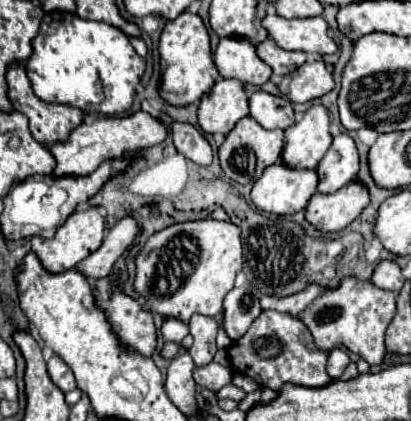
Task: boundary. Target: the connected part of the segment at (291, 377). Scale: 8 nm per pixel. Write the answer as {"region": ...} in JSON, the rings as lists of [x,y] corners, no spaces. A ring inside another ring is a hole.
{"region":[[[263,311],[243,335],[243,339],[235,341],[229,347],[229,357],[231,365],[239,373],[255,379],[261,387],[271,387],[275,391],[279,391],[285,383],[317,389],[333,383],[333,379],[325,371],[329,351],[315,347],[313,335],[305,327],[305,323],[289,313]]]}

